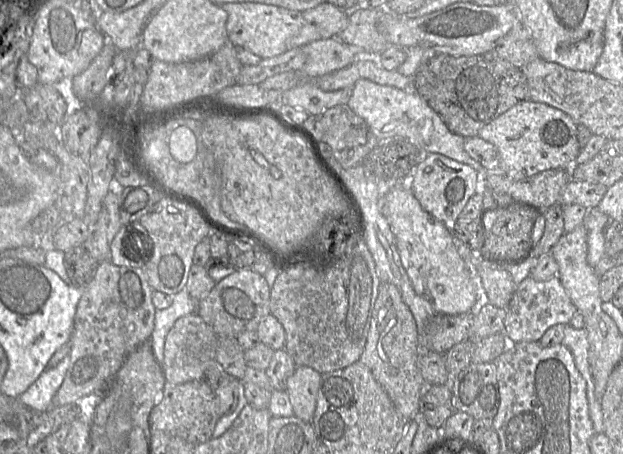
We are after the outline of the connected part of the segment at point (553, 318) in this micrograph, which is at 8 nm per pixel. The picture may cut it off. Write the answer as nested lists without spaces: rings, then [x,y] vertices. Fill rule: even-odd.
[[[528,276],[516,286],[506,308],[503,332],[509,339],[509,343],[538,342],[547,329],[556,324],[569,324],[577,312],[576,306],[571,301],[558,276],[546,281],[536,281]]]

